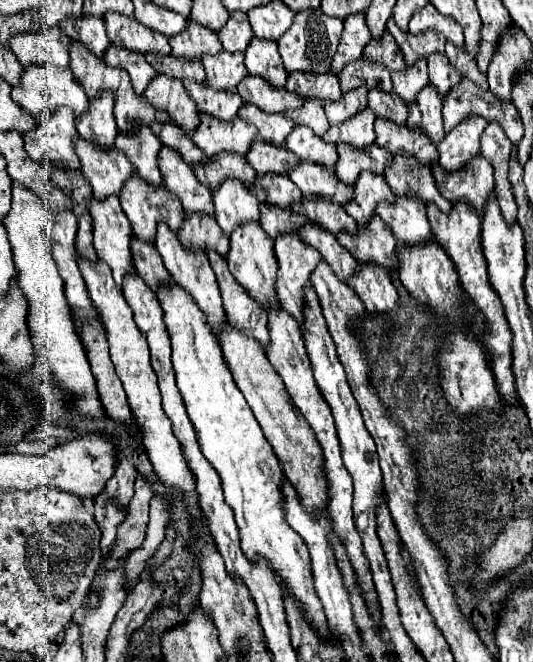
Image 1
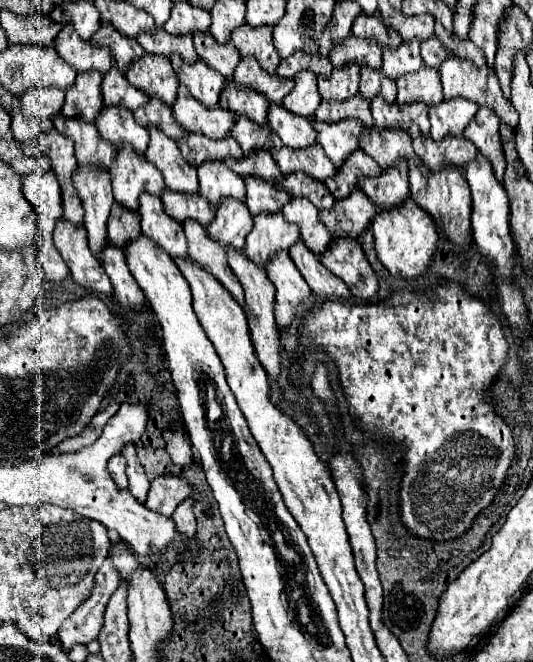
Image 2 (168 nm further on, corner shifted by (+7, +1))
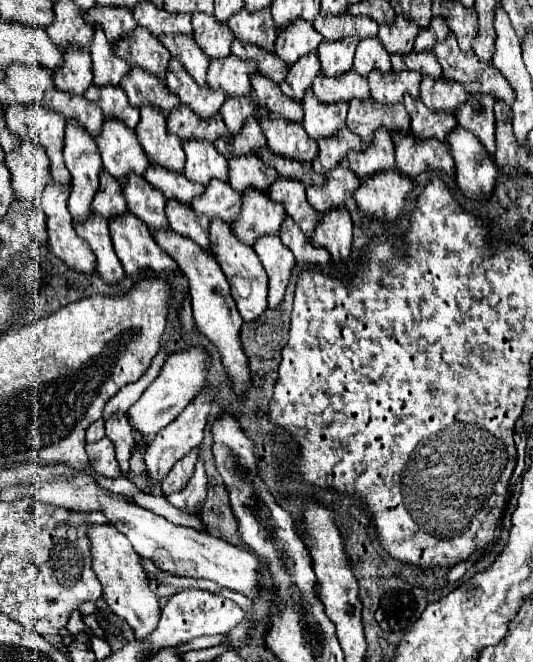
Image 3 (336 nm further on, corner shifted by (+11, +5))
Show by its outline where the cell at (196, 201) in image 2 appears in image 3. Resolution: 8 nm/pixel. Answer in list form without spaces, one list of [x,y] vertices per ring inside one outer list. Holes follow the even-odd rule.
[[[150,166],[148,172],[144,174],[144,178],[164,194],[164,198],[170,200],[170,196],[174,196],[176,200],[180,200],[182,204],[190,204],[192,198],[196,198],[198,194],[204,194],[204,186],[200,184],[192,184],[190,180],[186,180],[184,176],[170,172],[166,168],[160,166]]]

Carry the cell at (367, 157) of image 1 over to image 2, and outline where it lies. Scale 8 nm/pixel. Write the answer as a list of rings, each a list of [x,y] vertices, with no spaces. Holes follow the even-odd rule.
[[[312,118],[312,126],[318,132],[316,142],[324,148],[328,158],[340,166],[354,150],[358,150],[358,138],[364,126],[356,118],[346,118],[340,122],[318,122]]]

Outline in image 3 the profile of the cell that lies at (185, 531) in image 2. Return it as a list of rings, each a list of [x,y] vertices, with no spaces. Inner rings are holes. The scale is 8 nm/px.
[[[198,462],[188,486],[176,494],[170,494],[168,500],[182,512],[194,514],[194,510],[204,502],[204,498],[206,498],[206,472],[204,472],[204,464]]]

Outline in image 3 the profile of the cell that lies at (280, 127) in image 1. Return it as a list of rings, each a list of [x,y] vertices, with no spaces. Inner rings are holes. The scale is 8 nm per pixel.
[[[236,56],[218,58],[210,62],[208,86],[212,90],[224,90],[226,96],[248,96],[252,94],[250,74],[256,72],[254,62],[238,60]]]

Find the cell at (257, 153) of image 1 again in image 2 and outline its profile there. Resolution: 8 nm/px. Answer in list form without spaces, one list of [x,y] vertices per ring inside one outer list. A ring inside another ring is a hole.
[[[236,116],[230,136],[240,144],[244,154],[250,154],[252,150],[272,150],[274,148],[270,140],[270,128],[260,126],[244,116]]]

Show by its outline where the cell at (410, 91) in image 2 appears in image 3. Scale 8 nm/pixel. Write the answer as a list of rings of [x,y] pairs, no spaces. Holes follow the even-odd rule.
[[[414,52],[414,54],[408,54],[408,56],[394,54],[390,60],[392,60],[394,74],[398,74],[402,70],[416,70],[422,76],[432,76],[432,78],[442,76],[442,68],[436,62],[436,56],[432,52]]]

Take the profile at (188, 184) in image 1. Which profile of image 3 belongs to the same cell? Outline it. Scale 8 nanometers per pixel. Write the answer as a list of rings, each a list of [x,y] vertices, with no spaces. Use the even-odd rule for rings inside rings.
[[[142,106],[136,134],[138,134],[140,146],[144,148],[152,164],[184,174],[186,154],[182,150],[182,140],[168,132],[166,116],[160,110],[152,106]]]

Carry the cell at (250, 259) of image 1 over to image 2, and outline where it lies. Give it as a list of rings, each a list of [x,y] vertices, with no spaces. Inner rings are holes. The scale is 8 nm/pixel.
[[[222,198],[216,206],[216,218],[206,230],[222,246],[244,248],[244,238],[252,230],[252,216],[244,202],[236,198]]]

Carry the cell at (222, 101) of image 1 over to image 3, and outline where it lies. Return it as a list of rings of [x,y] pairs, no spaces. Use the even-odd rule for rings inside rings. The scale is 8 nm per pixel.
[[[166,34],[164,38],[158,38],[168,52],[172,54],[172,58],[176,58],[186,72],[196,80],[198,86],[208,86],[206,84],[206,72],[210,66],[210,58],[200,50],[200,46],[194,42],[192,36],[186,34]]]

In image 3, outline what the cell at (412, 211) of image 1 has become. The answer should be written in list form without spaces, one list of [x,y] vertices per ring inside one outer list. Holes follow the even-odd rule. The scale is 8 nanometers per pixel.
[[[378,130],[374,142],[360,154],[348,154],[350,170],[360,178],[370,178],[376,172],[394,170],[394,142],[388,130]]]

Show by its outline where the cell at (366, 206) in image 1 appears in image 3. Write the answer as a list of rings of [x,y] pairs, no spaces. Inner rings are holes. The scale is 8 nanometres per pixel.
[[[348,128],[340,130],[334,138],[326,138],[318,142],[318,146],[320,146],[320,152],[314,158],[312,168],[316,170],[316,174],[324,174],[324,176],[330,174],[336,166],[340,166],[350,152],[362,152],[360,138]]]

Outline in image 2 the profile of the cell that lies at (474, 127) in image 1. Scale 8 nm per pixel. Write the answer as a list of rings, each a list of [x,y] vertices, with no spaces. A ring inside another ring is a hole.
[[[464,98],[442,100],[440,106],[432,106],[428,110],[430,122],[432,122],[430,136],[434,140],[440,140],[444,136],[462,136],[464,126],[468,126],[468,122],[476,114],[476,110],[478,110],[478,106]]]

